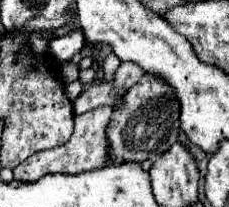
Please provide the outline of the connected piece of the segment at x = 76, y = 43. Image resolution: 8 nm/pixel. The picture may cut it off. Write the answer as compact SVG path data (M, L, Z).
M75 31L75 33L67 33L67 35L63 35L63 37L51 39L51 41L49 41L49 53L51 53L57 61L69 61L75 53L81 51L83 45L85 45L83 33Z

